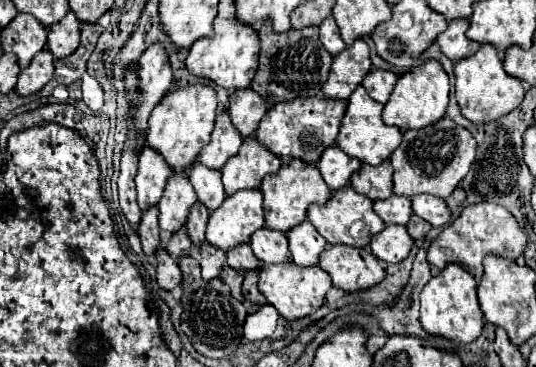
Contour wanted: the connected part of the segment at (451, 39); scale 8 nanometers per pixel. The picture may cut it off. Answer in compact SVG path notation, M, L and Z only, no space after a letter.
M454 20L448 24L446 32L442 32L442 36L438 36L438 40L436 40L442 54L448 56L452 62L468 58L468 56L476 54L480 48L480 44L466 38L468 26L470 26L468 20Z

